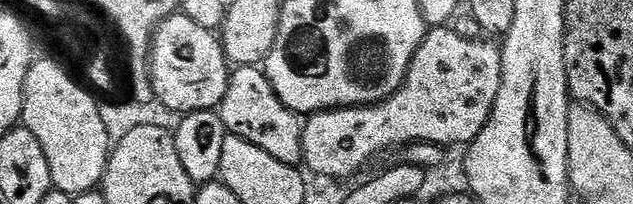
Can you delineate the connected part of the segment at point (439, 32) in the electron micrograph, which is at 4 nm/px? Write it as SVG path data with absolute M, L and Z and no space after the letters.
M452 26L433 27L425 35L419 50L412 55L404 84L392 96L367 108L334 108L330 112L317 112L307 117L303 125L303 167L309 173L344 182L347 181L347 176L358 175L375 156L380 156L391 148L400 150L410 143L432 143L441 146L471 144L472 139L486 126L502 83L504 58L501 49L487 42L492 43L484 38L458 38L455 27Z

